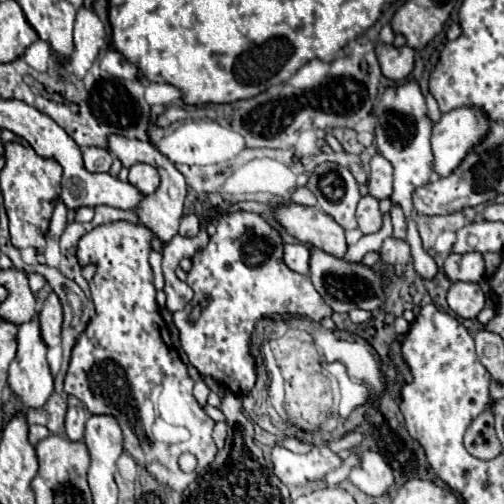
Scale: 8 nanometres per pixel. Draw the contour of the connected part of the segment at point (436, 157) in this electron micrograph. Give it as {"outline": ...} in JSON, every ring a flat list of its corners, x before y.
{"outline":[[459,108,443,114,433,124,431,148,433,148,433,172,439,176,451,174,455,166,465,158,467,150,479,142,487,132,487,118,479,110]]}

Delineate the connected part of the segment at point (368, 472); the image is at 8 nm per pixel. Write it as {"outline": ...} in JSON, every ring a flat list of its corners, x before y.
{"outline":[[359,450,361,464,355,466,349,474,349,480,369,496,381,496,391,490,393,474,381,454,373,450]]}

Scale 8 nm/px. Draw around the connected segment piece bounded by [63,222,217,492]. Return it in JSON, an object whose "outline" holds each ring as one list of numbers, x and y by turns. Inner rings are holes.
{"outline":[[113,222,93,228,79,240,77,260,81,266,93,262,97,264,97,272,89,282,91,300,95,304,95,316,87,324,85,332,77,340,71,356,71,364,65,378,65,392,77,396,91,414,115,414,123,428,123,444,125,450,135,458,137,464,145,466,159,482,171,486,177,492,183,492,191,480,202,471,207,470,215,460,217,447,213,442,213,426,215,422,205,414,205,410,193,398,193,380,187,374,185,364,181,362,171,334,159,314,159,306,155,300,153,288,153,270,149,266,149,252,153,234,129,222],[183,452,193,452,197,456,198,466,193,474,185,474,179,470,179,456]]}

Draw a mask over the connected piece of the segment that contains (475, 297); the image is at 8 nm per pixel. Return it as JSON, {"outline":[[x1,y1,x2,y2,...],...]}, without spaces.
{"outline":[[455,282,447,292,447,304,461,318,475,318,485,306,485,294,479,284]]}

